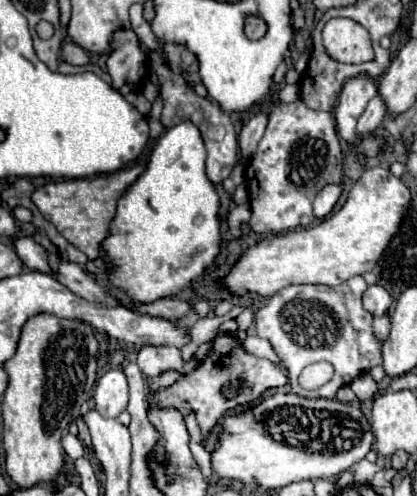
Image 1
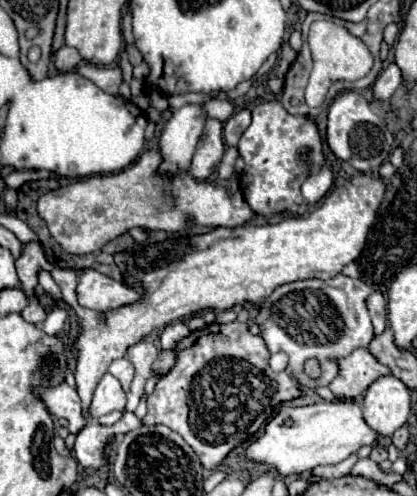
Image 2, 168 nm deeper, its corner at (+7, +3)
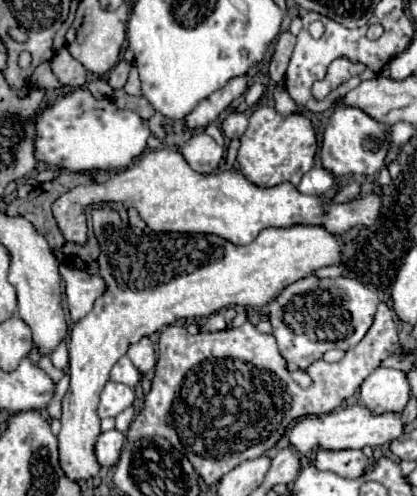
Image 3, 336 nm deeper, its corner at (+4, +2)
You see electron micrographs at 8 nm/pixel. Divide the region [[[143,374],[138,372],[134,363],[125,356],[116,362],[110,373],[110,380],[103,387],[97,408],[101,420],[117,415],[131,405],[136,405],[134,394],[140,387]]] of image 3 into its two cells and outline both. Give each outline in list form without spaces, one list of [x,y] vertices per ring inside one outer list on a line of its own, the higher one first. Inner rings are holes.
[[[127,356],[120,358],[116,365],[112,367],[110,373],[110,380],[124,383],[124,385],[131,387],[131,389],[138,389],[142,378],[143,374],[138,372],[134,363]]]
[[[109,380],[103,387],[99,398],[98,417],[101,420],[108,417],[115,418],[126,408],[136,405],[134,394],[137,394],[137,389],[131,389],[124,383]]]

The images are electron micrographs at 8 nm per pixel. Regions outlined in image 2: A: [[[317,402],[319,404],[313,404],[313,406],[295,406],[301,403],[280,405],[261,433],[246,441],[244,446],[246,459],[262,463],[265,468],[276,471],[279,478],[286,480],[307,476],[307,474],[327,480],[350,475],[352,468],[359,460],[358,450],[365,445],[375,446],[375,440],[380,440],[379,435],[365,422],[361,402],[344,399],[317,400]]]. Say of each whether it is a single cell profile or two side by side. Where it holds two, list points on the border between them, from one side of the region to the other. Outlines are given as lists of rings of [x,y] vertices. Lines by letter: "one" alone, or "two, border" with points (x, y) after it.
A: two, border (357, 453), (353, 452), (333, 464), (317, 465), (308, 473)

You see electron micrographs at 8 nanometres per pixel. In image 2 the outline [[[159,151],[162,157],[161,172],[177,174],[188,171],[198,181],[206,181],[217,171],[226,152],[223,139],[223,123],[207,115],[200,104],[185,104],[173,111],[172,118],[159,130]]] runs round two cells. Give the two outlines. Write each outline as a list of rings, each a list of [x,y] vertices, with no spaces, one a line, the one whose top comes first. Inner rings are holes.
[[[185,104],[173,111],[172,118],[159,130],[161,172],[190,171],[191,159],[208,119],[207,110],[200,104]]]
[[[209,117],[191,159],[190,175],[198,181],[206,181],[216,173],[225,152],[223,123]]]

